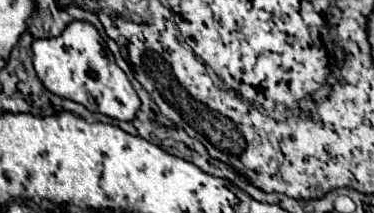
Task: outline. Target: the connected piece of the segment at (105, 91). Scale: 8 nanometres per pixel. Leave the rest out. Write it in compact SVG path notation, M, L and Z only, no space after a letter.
M73 21L63 35L55 39L37 39L33 43L33 65L41 83L63 99L77 101L93 111L119 121L133 121L141 101L127 75L117 67L113 55L105 49L101 35L91 23Z

